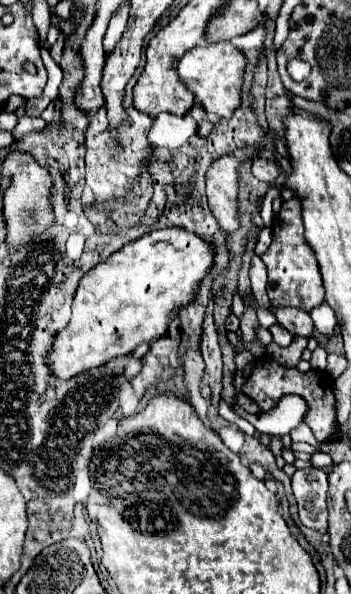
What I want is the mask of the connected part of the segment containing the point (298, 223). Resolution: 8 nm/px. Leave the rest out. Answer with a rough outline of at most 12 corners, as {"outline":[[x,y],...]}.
{"outline":[[300,201],[274,215],[262,255],[274,307],[324,301]]}

